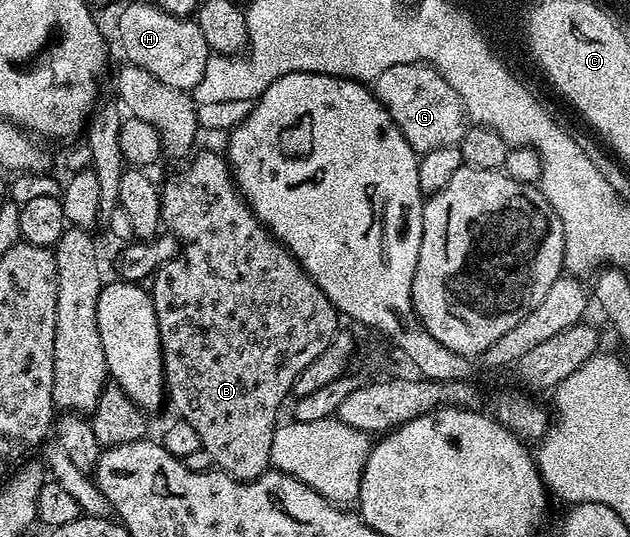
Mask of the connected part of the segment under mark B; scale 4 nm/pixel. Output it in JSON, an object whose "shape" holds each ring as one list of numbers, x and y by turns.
{"shape":[[198,152,187,161,189,164,181,172,174,173,165,184,162,184,160,193,160,215,163,223,167,231,175,235,182,245,179,255,160,268,150,284,154,314,158,318,160,349,164,363,164,386,167,399,170,404,172,400,173,406,176,407,175,415,190,422,190,426,194,426,201,449,210,454,215,467,235,480,257,480,263,472,269,471,272,462,272,443,278,427,276,415,279,414,284,399,288,395,290,397,293,395,298,374,302,374,302,370,306,370,306,366,310,366,310,362,314,362,314,358,318,358,318,354,322,354,322,350,326,350,326,346,330,346,337,332,341,331,342,317,330,302,330,298,314,282,314,278,310,278,310,274,306,274,304,267,292,257,290,249,281,244,252,212,248,201,240,195,236,177,233,176,227,159,221,153,219,156,216,152]]}

